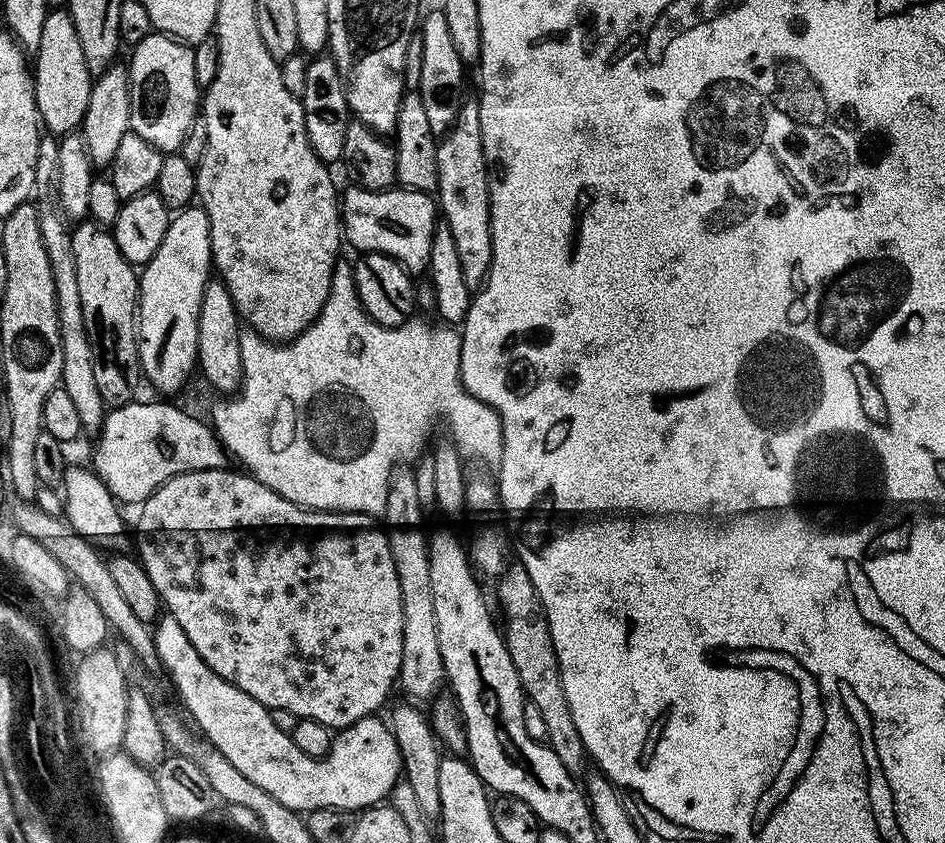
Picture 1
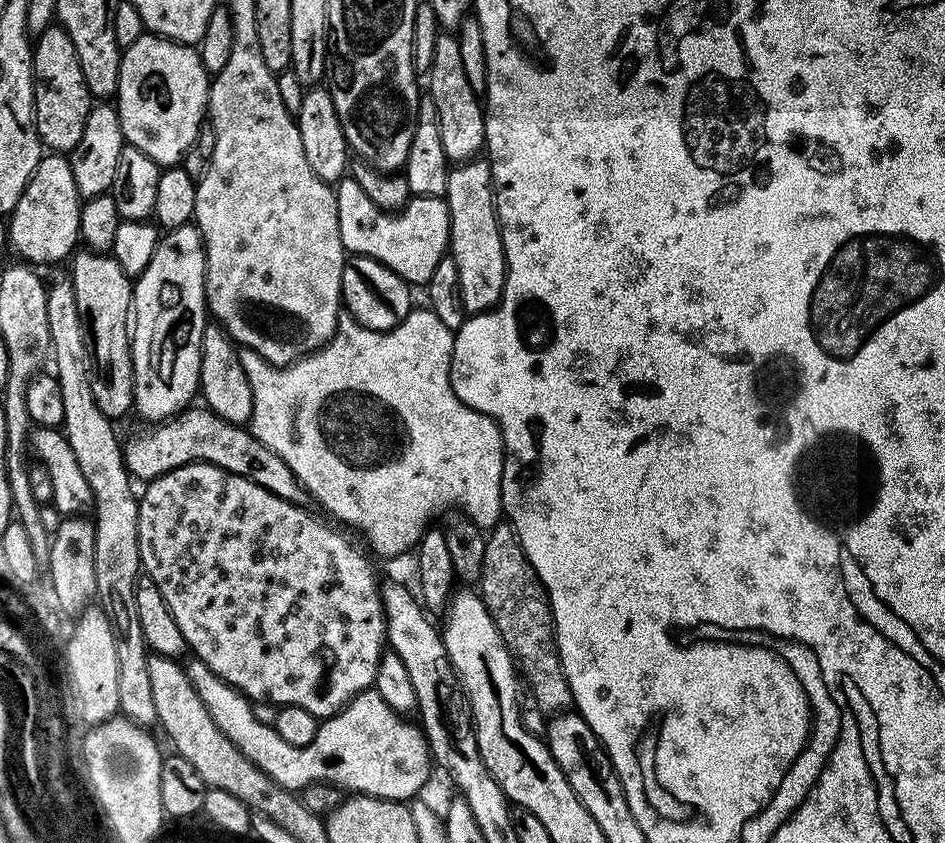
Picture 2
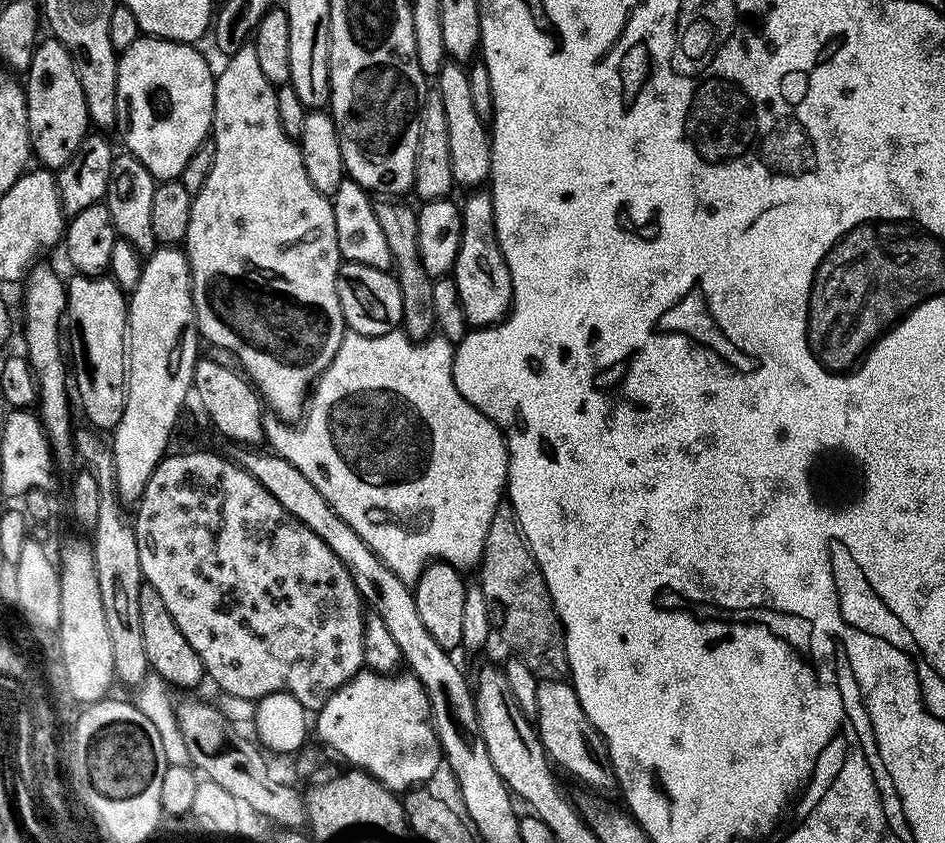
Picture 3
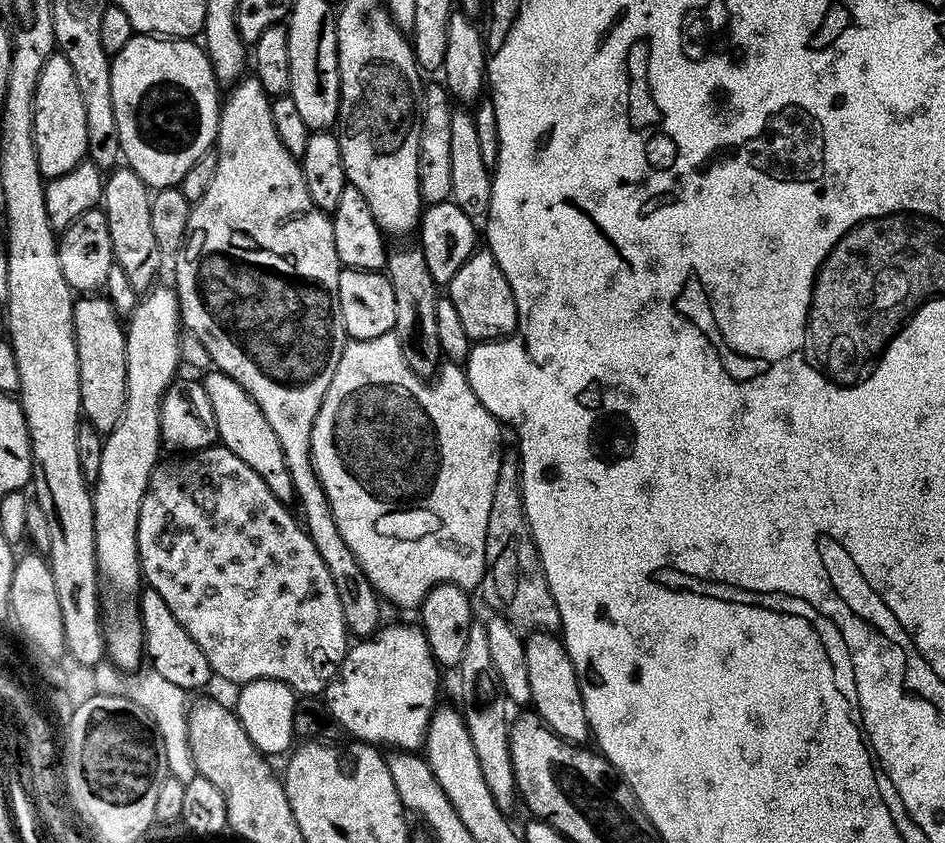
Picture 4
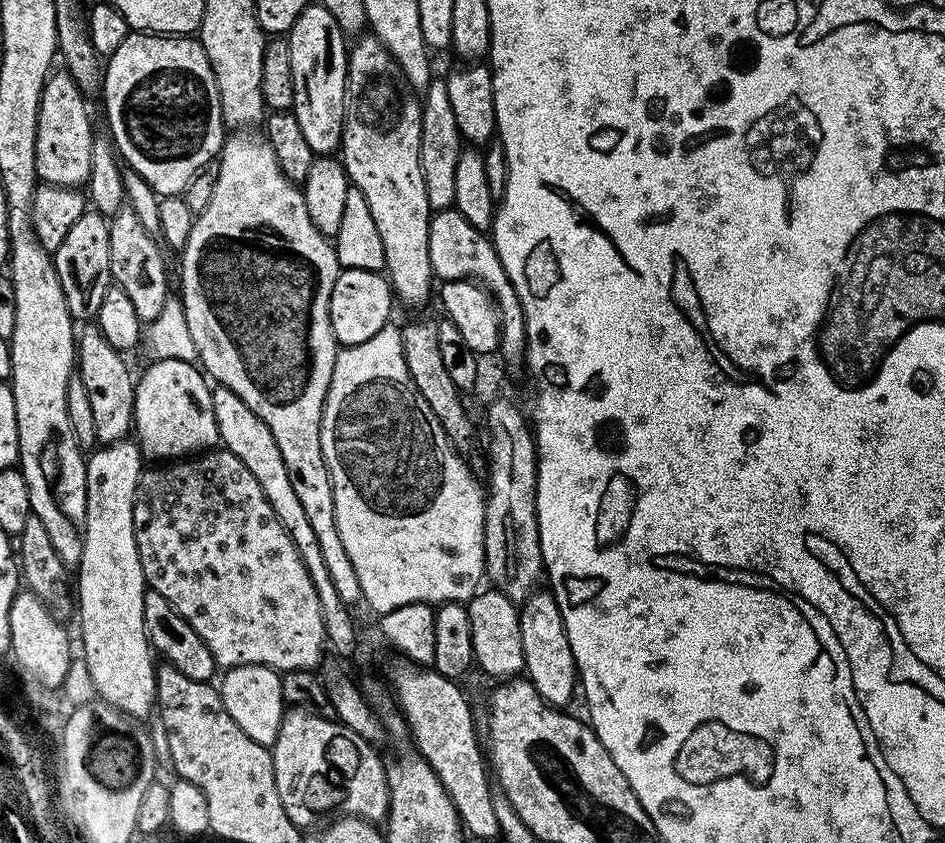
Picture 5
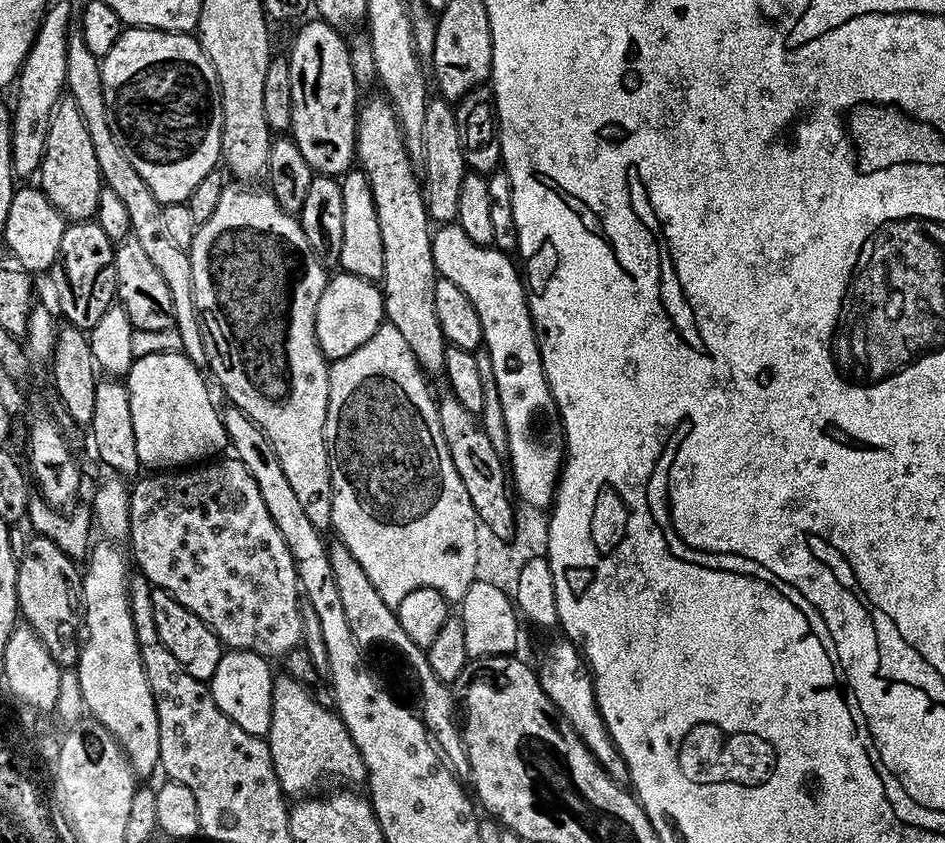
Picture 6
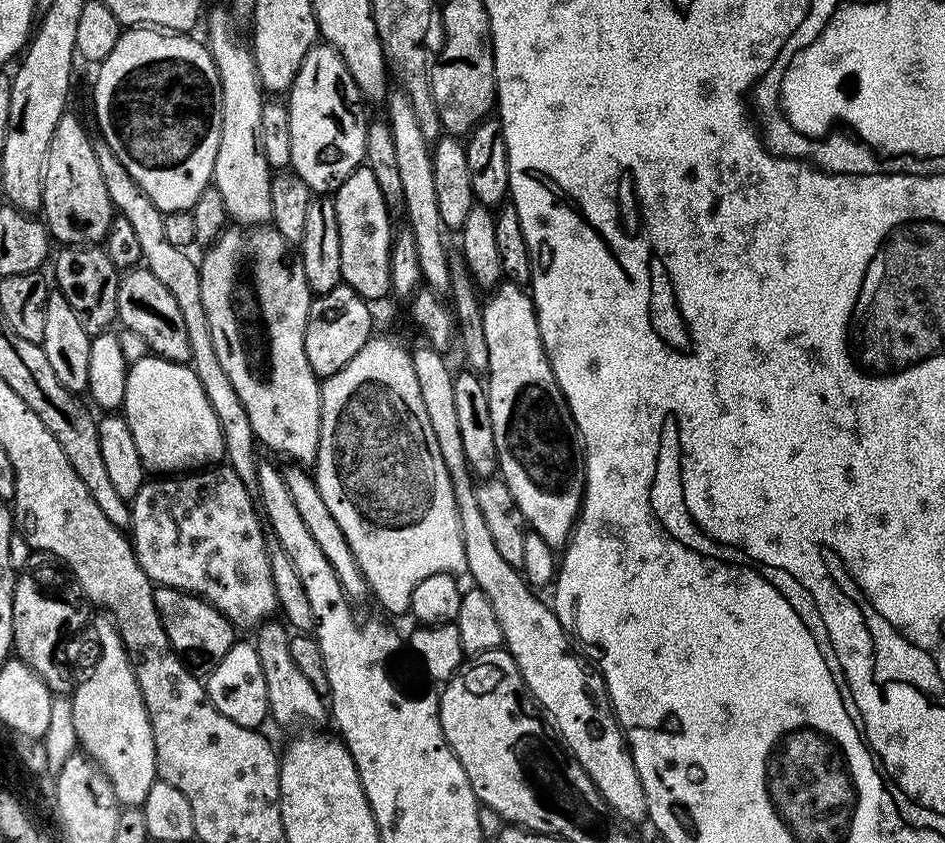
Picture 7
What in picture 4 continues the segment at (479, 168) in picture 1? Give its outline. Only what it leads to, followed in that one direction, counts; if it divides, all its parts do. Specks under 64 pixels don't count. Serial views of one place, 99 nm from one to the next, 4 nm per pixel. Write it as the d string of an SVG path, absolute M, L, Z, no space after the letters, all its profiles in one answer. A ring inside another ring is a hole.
M477 247L476 251L470 254L458 274L448 280L446 291L446 298L454 302L462 327L474 342L502 340L516 331L518 306L514 302L512 287L510 282L506 282L506 274L502 274L494 254L488 251L487 247Z

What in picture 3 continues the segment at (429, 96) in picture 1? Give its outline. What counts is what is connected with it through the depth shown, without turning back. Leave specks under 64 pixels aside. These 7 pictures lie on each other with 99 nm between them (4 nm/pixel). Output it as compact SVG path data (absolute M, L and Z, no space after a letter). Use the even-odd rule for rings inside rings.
M445 62L440 75L434 80L435 91L442 94L442 106L446 109L446 134L450 138L450 170L454 174L454 185L464 187L464 190L476 190L480 184L492 175L492 141L489 129L478 113L474 111L474 101L470 98L470 82L465 65L460 62Z

